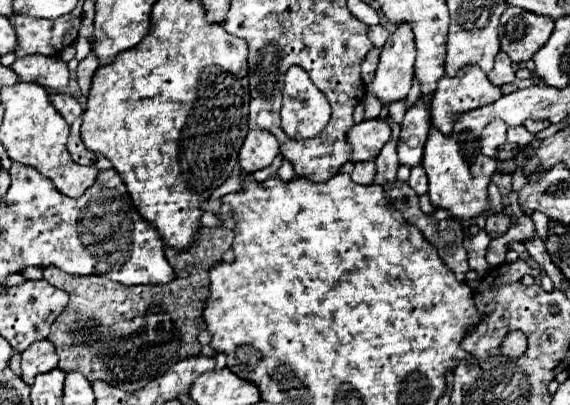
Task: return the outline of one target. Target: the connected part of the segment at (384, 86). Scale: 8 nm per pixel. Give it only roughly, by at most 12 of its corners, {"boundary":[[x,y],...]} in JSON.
{"boundary":[[399,23],[367,91],[383,103],[411,89],[415,43]]}

